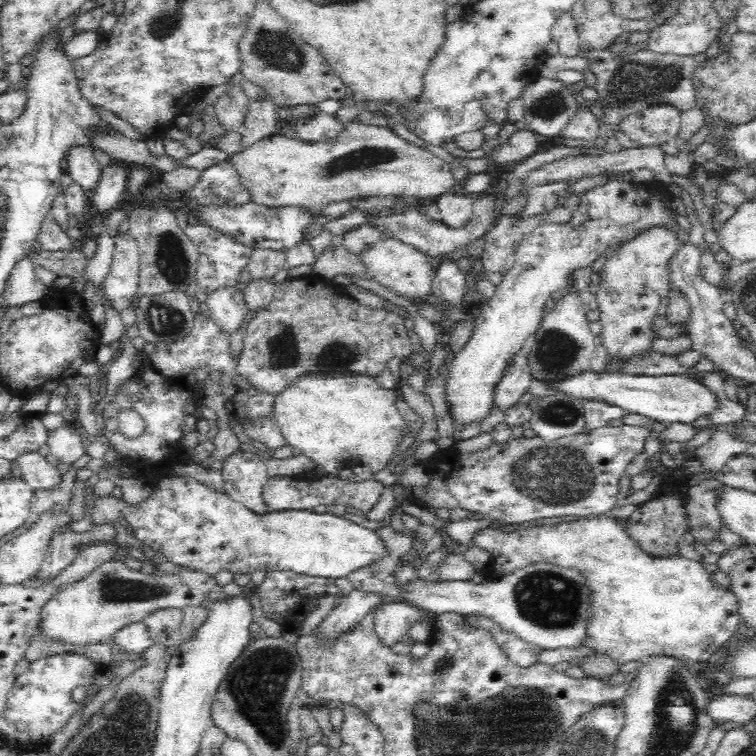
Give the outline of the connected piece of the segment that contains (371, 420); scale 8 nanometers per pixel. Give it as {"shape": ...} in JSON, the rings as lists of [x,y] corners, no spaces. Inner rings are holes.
{"shape":[[[312,373],[285,388],[276,398],[272,417],[281,430],[287,444],[298,448],[301,454],[327,474],[347,483],[359,483],[372,479],[380,470],[387,468],[392,456],[398,457],[398,443],[405,436],[404,420],[396,408],[400,396],[397,390],[382,388],[375,377],[362,375],[330,375]]]}

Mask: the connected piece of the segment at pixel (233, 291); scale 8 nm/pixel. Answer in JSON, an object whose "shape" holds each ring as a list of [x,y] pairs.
{"shape":[[[235,286],[219,288],[207,296],[206,302],[212,322],[224,335],[230,336],[246,325],[250,310],[245,303],[243,293]]]}

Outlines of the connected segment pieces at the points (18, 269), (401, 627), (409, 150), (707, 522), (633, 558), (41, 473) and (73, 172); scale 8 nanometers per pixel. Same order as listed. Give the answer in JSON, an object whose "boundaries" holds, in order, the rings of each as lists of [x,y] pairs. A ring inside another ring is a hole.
{"boundaries":[[[[33,254],[20,258],[10,271],[1,297],[7,306],[24,306],[48,295],[49,287],[34,274]]],[[[388,600],[372,614],[380,645],[389,649],[396,642],[400,642],[401,636],[410,632],[410,627],[416,626],[420,620],[424,622],[433,617],[428,612],[414,608],[402,600]]],[[[350,123],[326,141],[298,141],[273,134],[227,160],[249,190],[252,202],[268,208],[294,206],[318,213],[330,204],[353,198],[437,198],[454,186],[448,162],[402,140],[388,128]]],[[[704,480],[698,486],[687,488],[687,513],[689,516],[689,532],[697,546],[710,540],[718,541],[718,530],[725,524],[722,512],[719,511],[719,500],[723,498],[723,488],[719,480]]],[[[595,515],[594,517],[581,517],[575,521],[562,521],[557,525],[539,525],[531,528],[524,528],[514,530],[514,532],[500,532],[496,528],[484,528],[479,529],[473,535],[473,545],[476,547],[486,549],[486,551],[492,553],[492,566],[486,569],[488,572],[488,578],[492,577],[504,577],[511,574],[514,570],[529,566],[530,564],[548,562],[560,567],[574,568],[586,579],[588,579],[588,588],[592,591],[592,606],[590,606],[590,620],[588,620],[587,626],[587,639],[583,642],[583,646],[592,648],[595,653],[607,654],[614,662],[620,664],[626,664],[632,661],[644,661],[658,655],[666,655],[673,659],[680,659],[689,664],[696,664],[696,662],[704,662],[708,660],[716,650],[720,650],[722,646],[726,645],[728,639],[733,634],[736,634],[738,625],[742,624],[742,617],[740,617],[740,602],[736,598],[735,593],[731,590],[724,590],[720,586],[716,586],[710,578],[712,574],[712,568],[704,566],[700,562],[694,560],[688,560],[682,556],[674,556],[671,559],[653,559],[650,556],[646,556],[644,552],[641,552],[637,548],[636,544],[628,538],[628,535],[624,532],[624,521],[614,517],[605,517],[604,515]]],[[[26,452],[15,460],[21,470],[21,477],[33,490],[52,488],[60,482],[58,469],[48,463],[38,452]]],[[[80,145],[68,152],[64,158],[67,173],[79,184],[81,190],[91,193],[98,184],[103,167],[98,163],[90,146]]]]}

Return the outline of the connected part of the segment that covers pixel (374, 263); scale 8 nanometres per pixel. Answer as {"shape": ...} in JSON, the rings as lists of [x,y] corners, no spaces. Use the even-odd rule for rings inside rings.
{"shape":[[[384,239],[378,242],[369,251],[359,256],[367,266],[370,274],[375,277],[378,284],[396,292],[396,294],[417,300],[432,294],[432,279],[435,275],[434,264],[423,252],[416,250],[412,245],[404,244],[400,240]]]}

